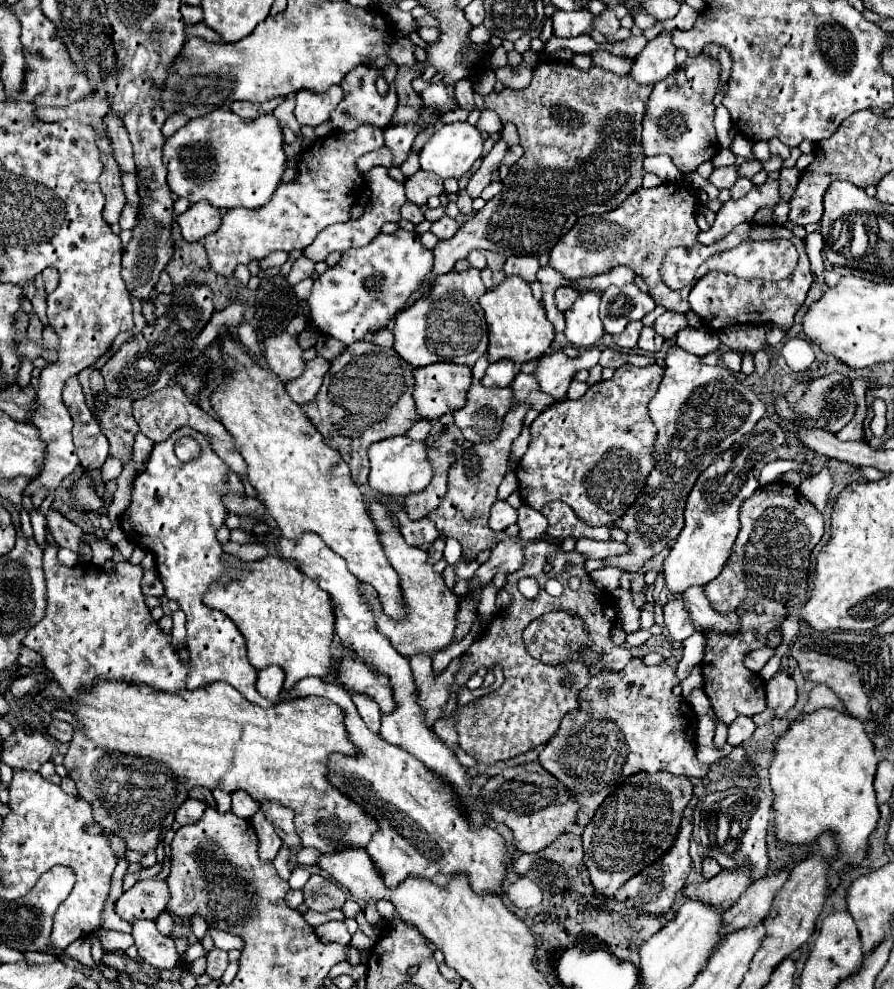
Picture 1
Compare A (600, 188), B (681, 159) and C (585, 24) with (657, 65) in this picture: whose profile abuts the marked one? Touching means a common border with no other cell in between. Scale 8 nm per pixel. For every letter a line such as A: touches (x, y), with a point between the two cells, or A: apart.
A: touches (639, 82)
B: touches (666, 77)
C: apart

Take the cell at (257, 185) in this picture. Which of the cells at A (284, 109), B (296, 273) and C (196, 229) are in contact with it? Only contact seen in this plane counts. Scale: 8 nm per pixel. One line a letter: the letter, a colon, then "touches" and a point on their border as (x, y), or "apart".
A: touches (277, 119)
B: apart
C: touches (209, 203)

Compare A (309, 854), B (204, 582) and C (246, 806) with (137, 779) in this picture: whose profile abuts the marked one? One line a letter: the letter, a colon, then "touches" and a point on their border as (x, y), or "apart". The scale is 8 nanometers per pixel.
A: touches (314, 848)
B: touches (238, 692)
C: touches (247, 793)

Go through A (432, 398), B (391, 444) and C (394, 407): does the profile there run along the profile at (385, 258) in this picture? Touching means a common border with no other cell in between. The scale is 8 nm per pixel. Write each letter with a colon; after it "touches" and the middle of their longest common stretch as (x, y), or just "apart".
A: apart
B: apart
C: touches (358, 341)

